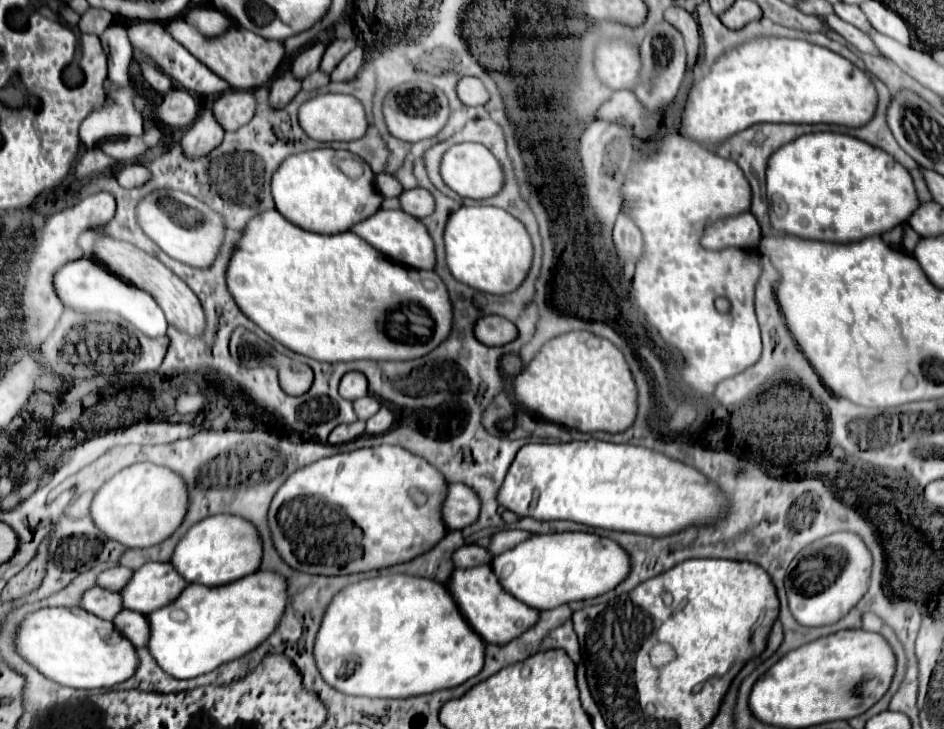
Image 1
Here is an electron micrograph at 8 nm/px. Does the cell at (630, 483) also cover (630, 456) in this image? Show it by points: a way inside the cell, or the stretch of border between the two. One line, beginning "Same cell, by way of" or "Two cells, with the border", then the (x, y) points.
Same cell, by way of (634, 479)

